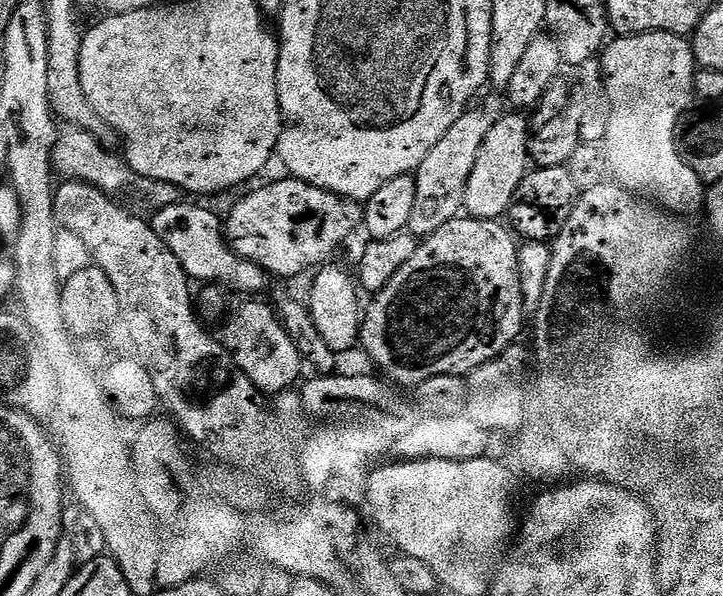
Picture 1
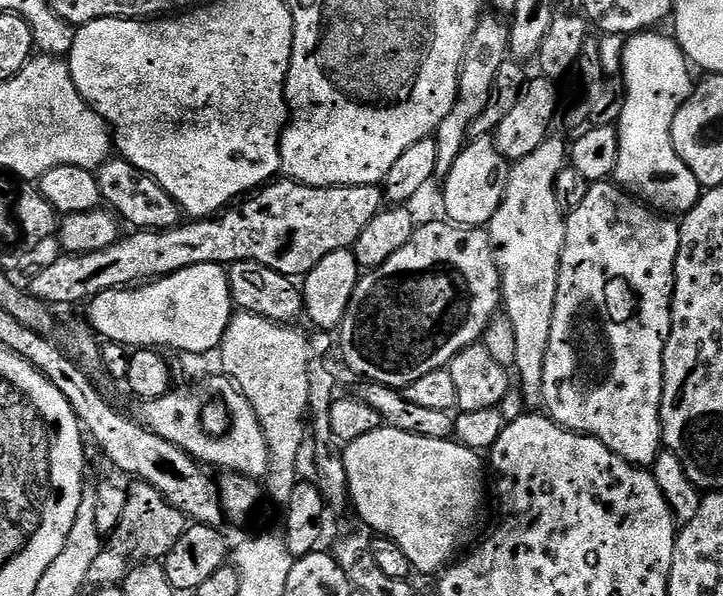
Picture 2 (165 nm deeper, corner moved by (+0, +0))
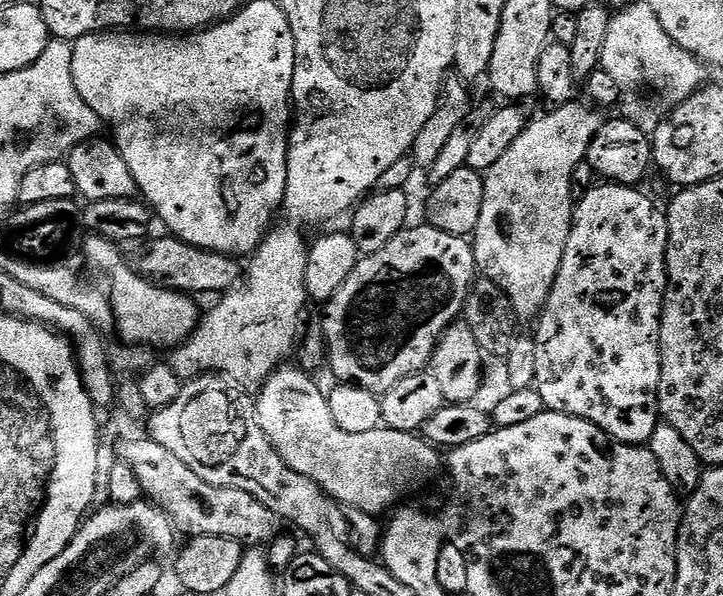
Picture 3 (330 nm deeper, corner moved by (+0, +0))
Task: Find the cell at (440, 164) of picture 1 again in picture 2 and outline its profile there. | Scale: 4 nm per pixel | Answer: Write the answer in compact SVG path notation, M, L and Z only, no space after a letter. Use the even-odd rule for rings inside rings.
M481 15L478 26L474 30L474 38L470 40L470 46L464 55L454 106L450 110L450 114L446 114L446 118L442 118L442 122L437 126L434 133L434 139L438 146L436 176L440 178L450 174L450 166L454 166L458 154L465 144L469 143L468 131L470 126L474 122L474 118L478 118L478 114L482 114L486 110L492 97L494 78L498 78L498 69L504 65L506 59L509 25L505 21L503 24L500 21L503 19L499 15L488 15Z

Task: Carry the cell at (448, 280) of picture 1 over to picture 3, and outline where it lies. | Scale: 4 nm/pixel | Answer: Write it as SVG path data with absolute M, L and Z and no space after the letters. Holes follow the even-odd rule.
M425 222L420 228L407 228L398 233L393 240L386 242L376 252L361 255L360 261L350 270L350 276L342 282L342 286L336 294L323 305L324 314L322 321L324 324L324 343L326 345L326 361L332 367L335 379L340 382L351 382L361 384L364 388L373 390L383 390L398 382L406 374L423 369L432 359L432 352L436 349L436 341L451 324L457 323L461 319L464 303L468 297L468 291L472 289L474 281L477 279L478 269L476 267L476 255L471 243L465 237L455 236L449 232L443 232L433 228L431 224Z

